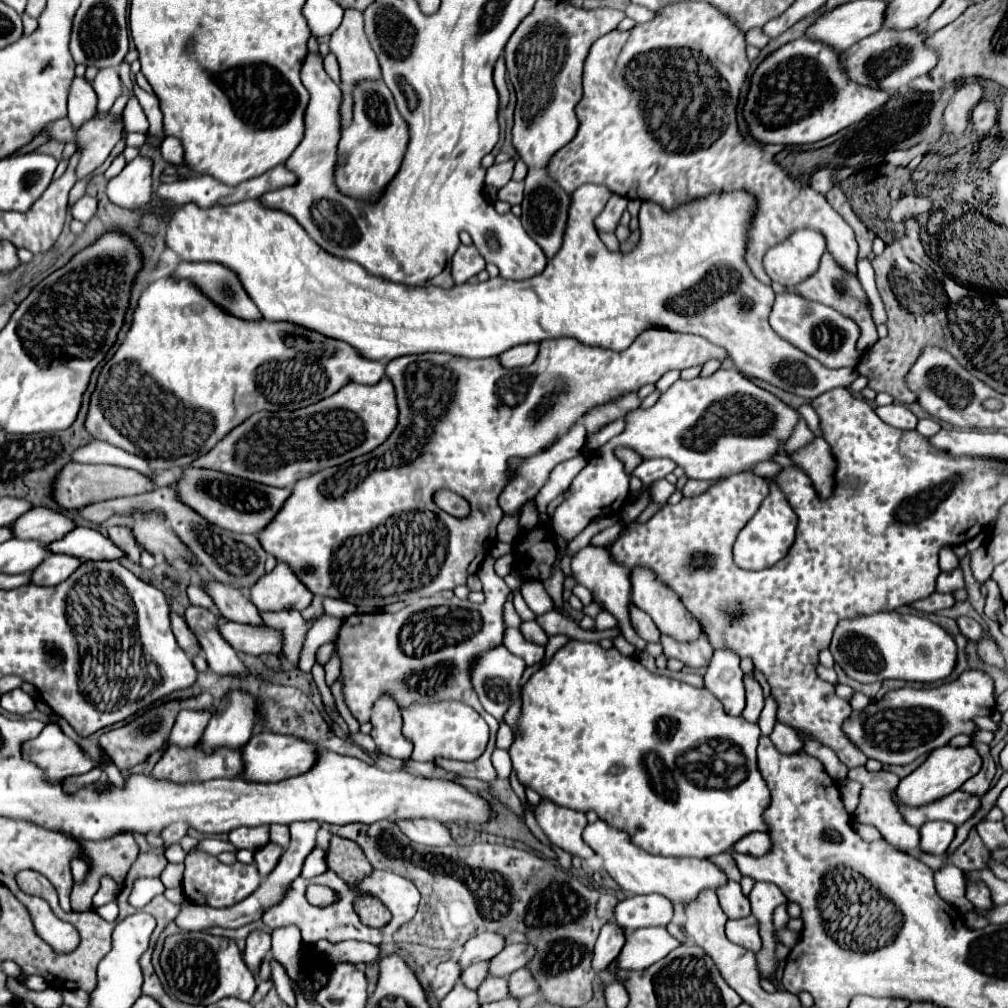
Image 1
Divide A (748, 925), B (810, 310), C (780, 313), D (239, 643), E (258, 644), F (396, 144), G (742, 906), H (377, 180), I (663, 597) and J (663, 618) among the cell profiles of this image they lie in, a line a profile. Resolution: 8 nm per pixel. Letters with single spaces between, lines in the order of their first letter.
A
B C
D E
F H
G
I J

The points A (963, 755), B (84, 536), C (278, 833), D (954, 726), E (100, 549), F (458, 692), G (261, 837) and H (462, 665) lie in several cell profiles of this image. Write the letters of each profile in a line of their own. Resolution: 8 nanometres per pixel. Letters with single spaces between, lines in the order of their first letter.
A
B E
C
D
F H
G

